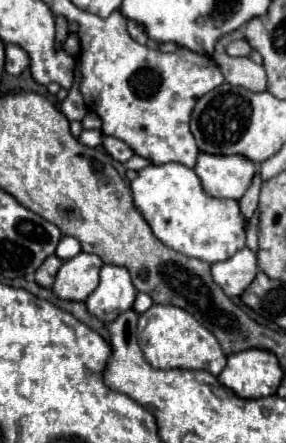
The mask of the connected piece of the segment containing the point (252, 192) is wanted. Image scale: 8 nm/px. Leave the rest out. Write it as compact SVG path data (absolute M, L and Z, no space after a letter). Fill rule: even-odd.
M256 174L254 180L252 180L252 184L250 184L250 188L248 188L248 192L246 192L244 198L240 200L240 210L242 210L242 216L244 216L246 228L248 228L248 222L250 222L250 218L254 216L254 212L256 212L256 208L258 208L258 192L260 192L260 184L262 184L260 174Z

